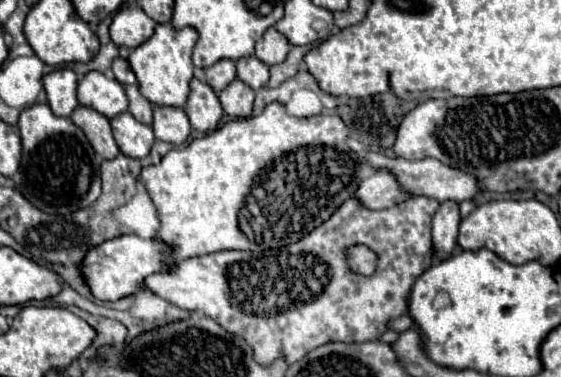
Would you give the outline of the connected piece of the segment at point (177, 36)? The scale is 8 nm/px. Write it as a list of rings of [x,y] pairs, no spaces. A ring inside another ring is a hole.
[[[158,24],[154,36],[146,40],[142,46],[134,48],[128,62],[138,78],[138,88],[144,98],[158,106],[174,106],[182,108],[188,100],[188,82],[192,80],[192,48],[198,40],[198,32],[194,28],[174,30],[172,24]]]

